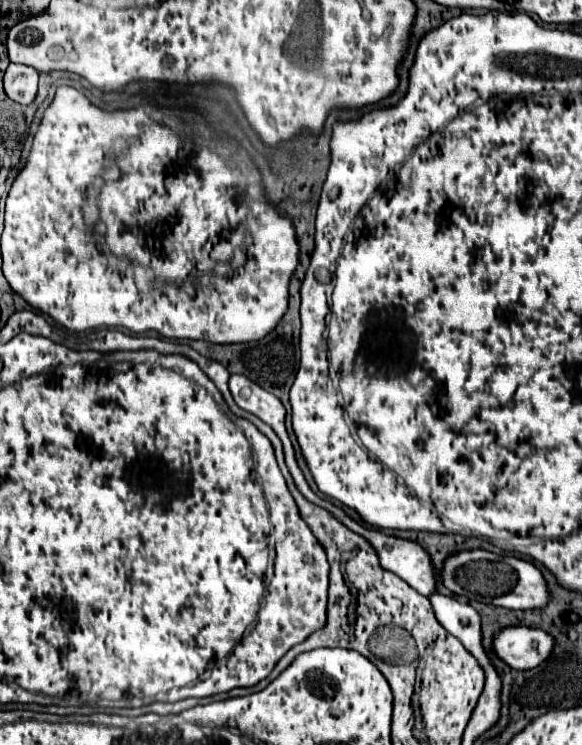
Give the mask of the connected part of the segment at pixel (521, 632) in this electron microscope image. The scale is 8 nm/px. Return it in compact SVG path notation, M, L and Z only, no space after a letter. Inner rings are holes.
M507 627L493 639L495 653L513 669L533 669L553 651L555 639L535 627Z

